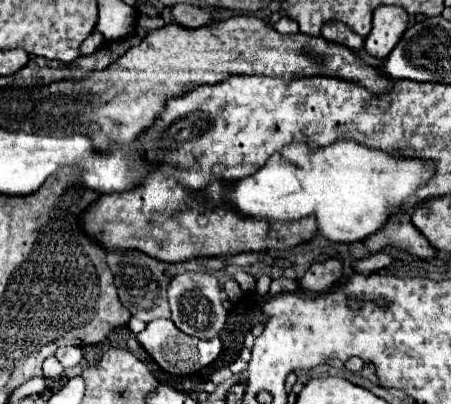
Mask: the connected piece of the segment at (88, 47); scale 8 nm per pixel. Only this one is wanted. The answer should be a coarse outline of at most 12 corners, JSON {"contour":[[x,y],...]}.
{"contour":[[93,31],[79,47],[81,55],[91,55],[103,43],[103,35]]}

